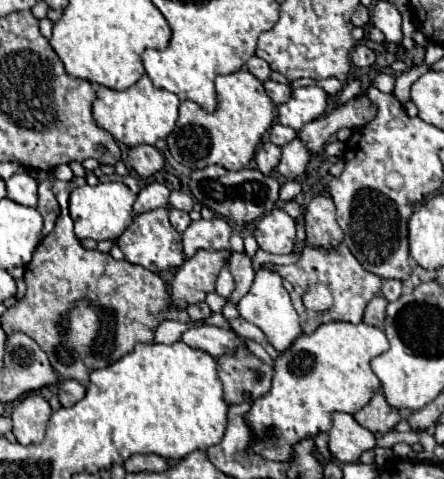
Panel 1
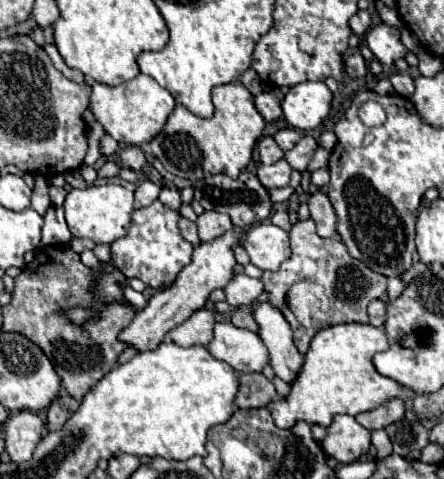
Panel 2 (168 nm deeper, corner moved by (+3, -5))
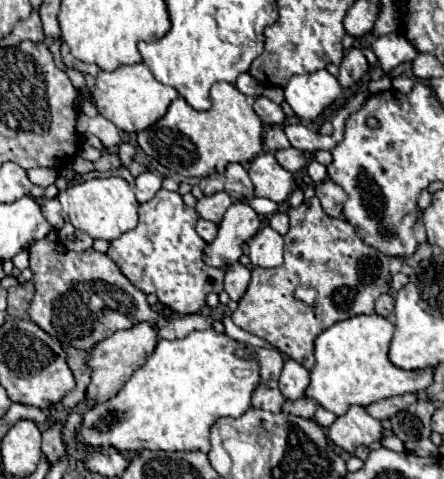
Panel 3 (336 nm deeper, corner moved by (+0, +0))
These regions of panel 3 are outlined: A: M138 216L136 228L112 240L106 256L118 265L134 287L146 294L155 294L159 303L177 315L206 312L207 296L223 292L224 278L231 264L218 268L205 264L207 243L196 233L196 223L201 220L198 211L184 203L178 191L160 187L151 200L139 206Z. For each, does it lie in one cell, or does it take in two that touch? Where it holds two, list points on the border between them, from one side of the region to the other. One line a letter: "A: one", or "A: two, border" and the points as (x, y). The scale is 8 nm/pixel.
A: one

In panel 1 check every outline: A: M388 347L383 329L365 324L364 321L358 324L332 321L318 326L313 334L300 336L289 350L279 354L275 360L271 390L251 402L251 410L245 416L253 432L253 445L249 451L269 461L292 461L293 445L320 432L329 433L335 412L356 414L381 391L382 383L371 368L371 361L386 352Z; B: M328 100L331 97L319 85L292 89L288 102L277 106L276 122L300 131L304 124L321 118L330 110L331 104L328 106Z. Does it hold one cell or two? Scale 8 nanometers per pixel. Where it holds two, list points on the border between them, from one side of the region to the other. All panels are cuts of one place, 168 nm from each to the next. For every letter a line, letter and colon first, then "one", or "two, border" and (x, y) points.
A: one
B: one

